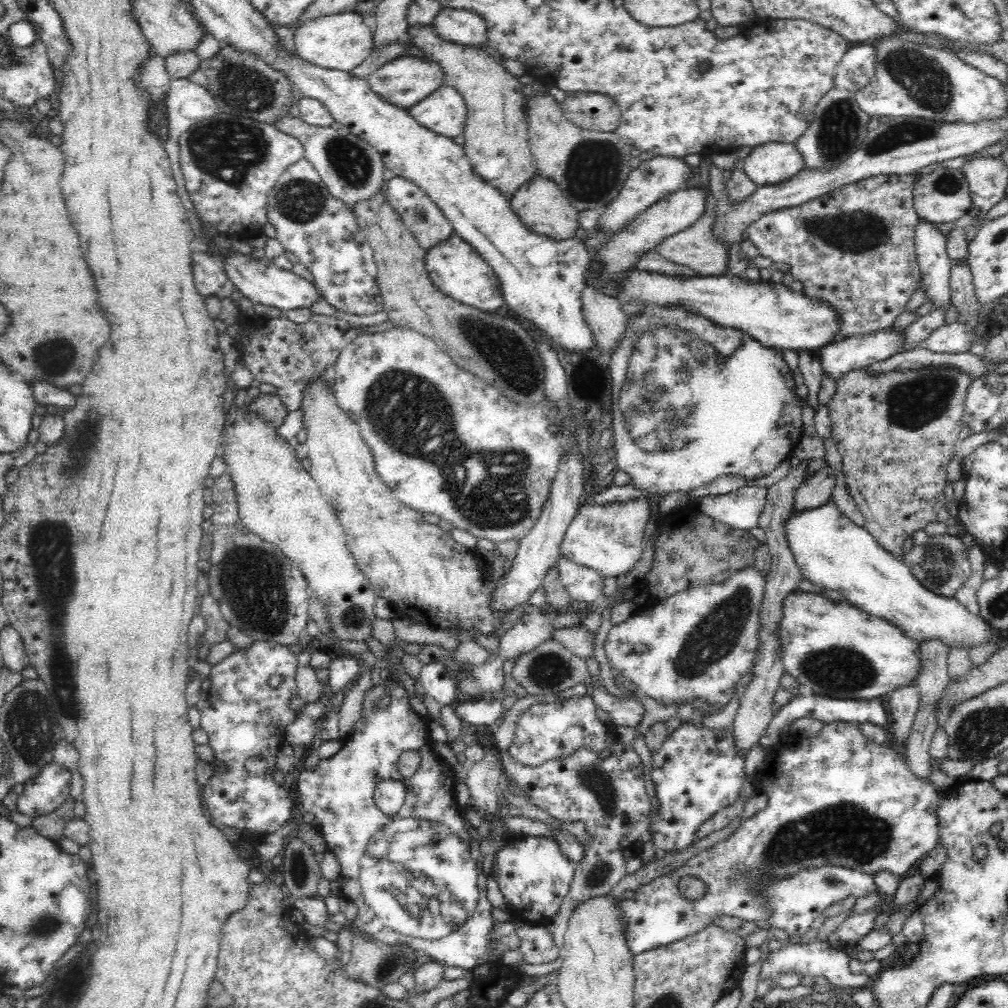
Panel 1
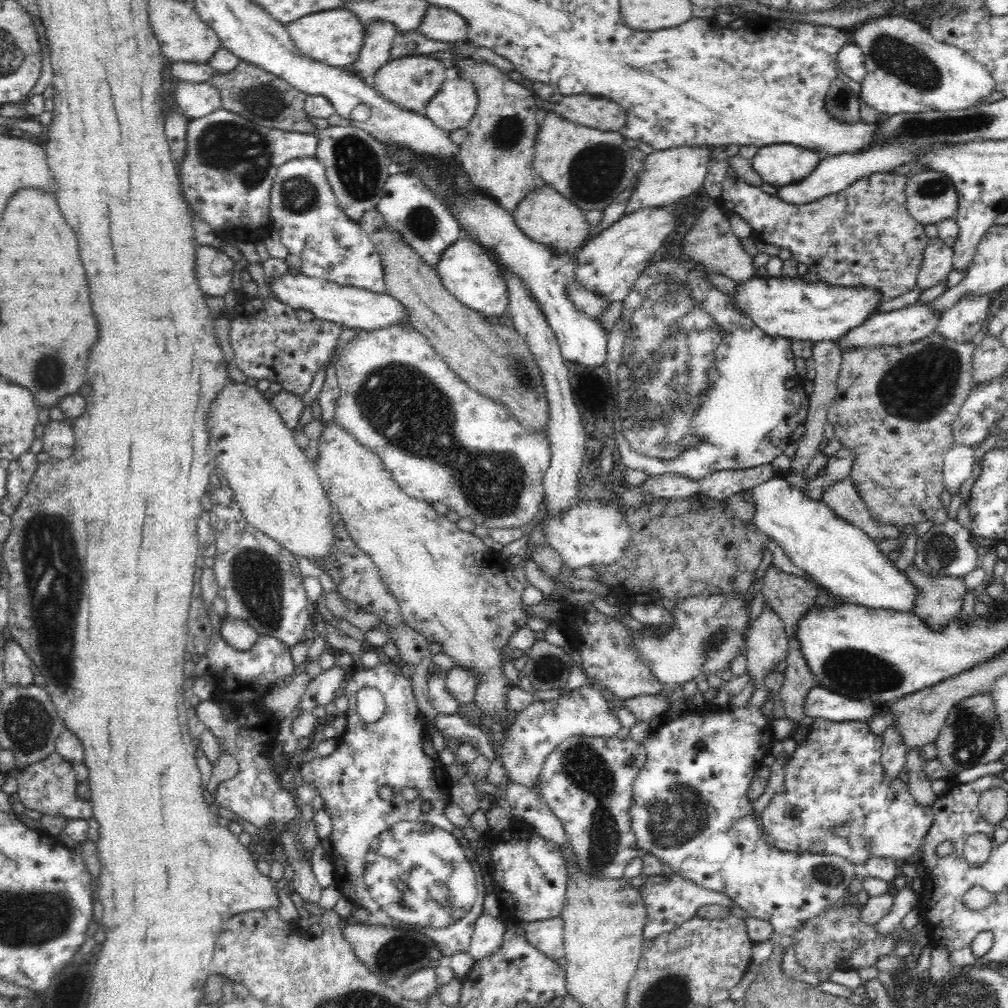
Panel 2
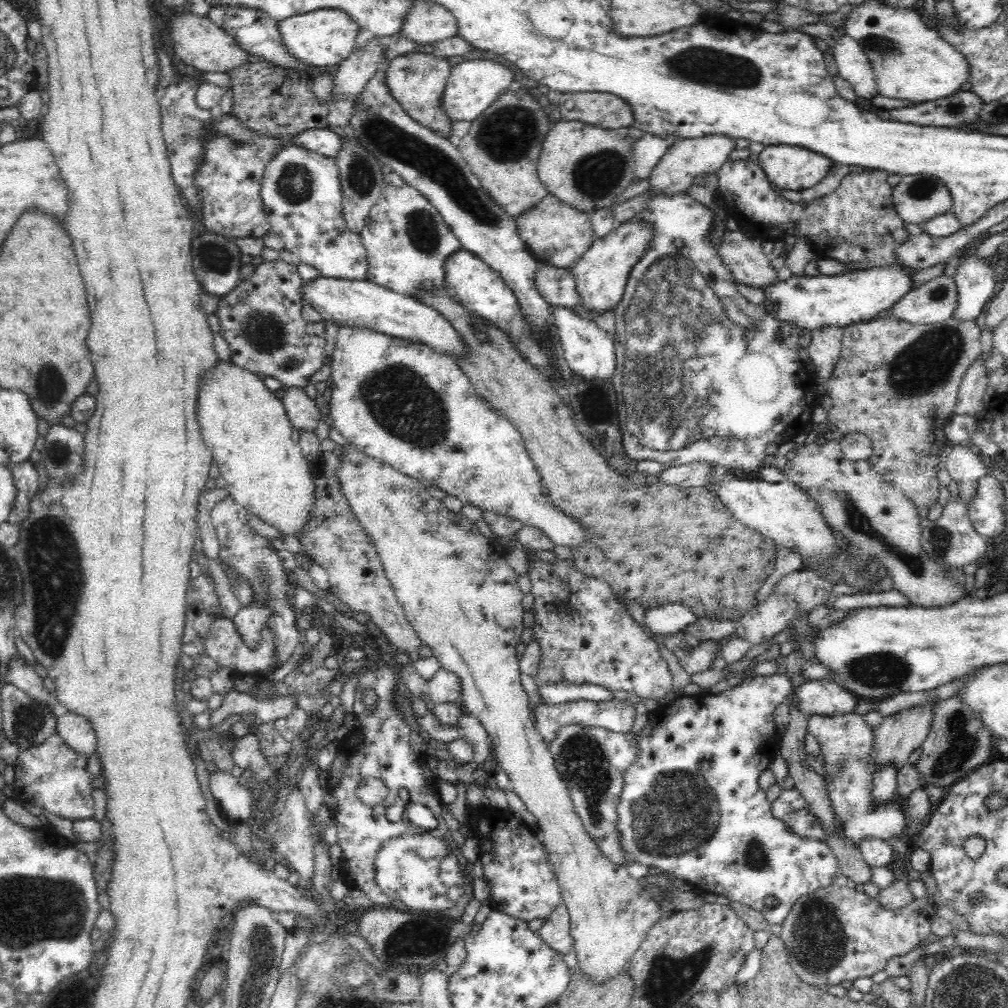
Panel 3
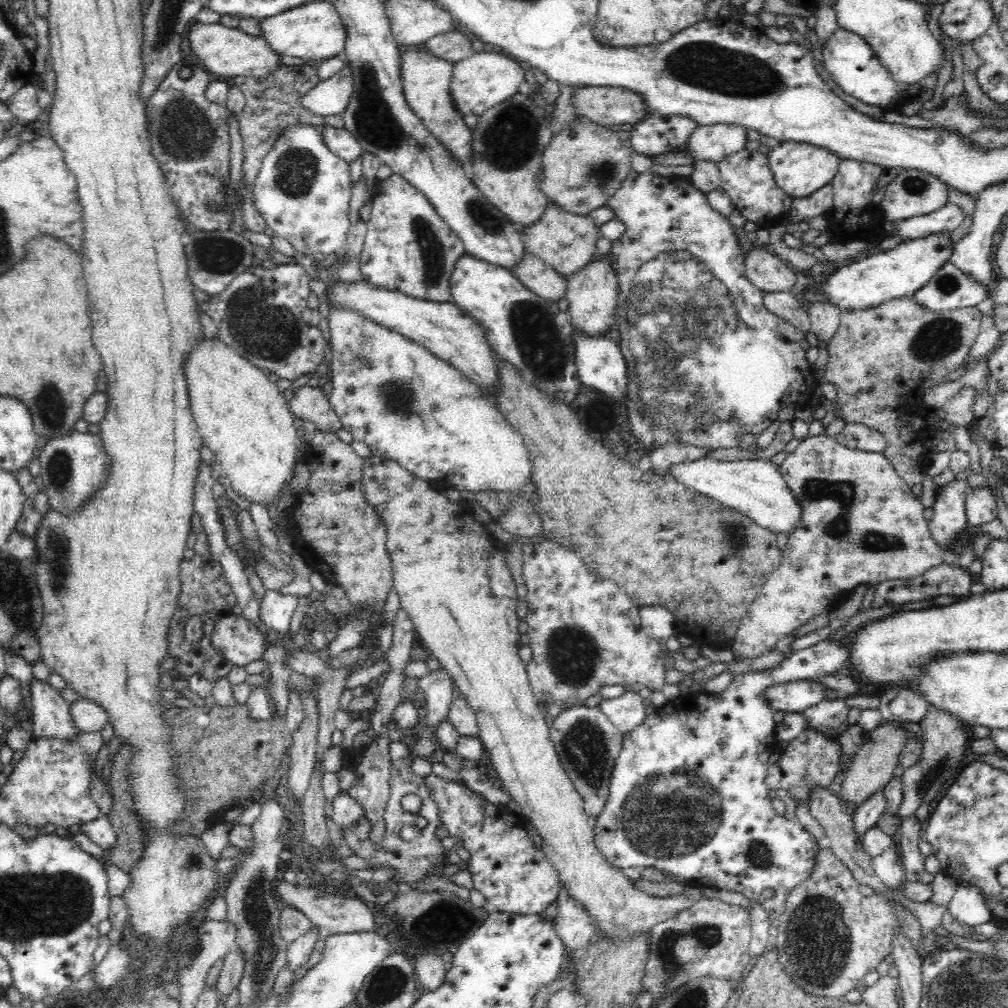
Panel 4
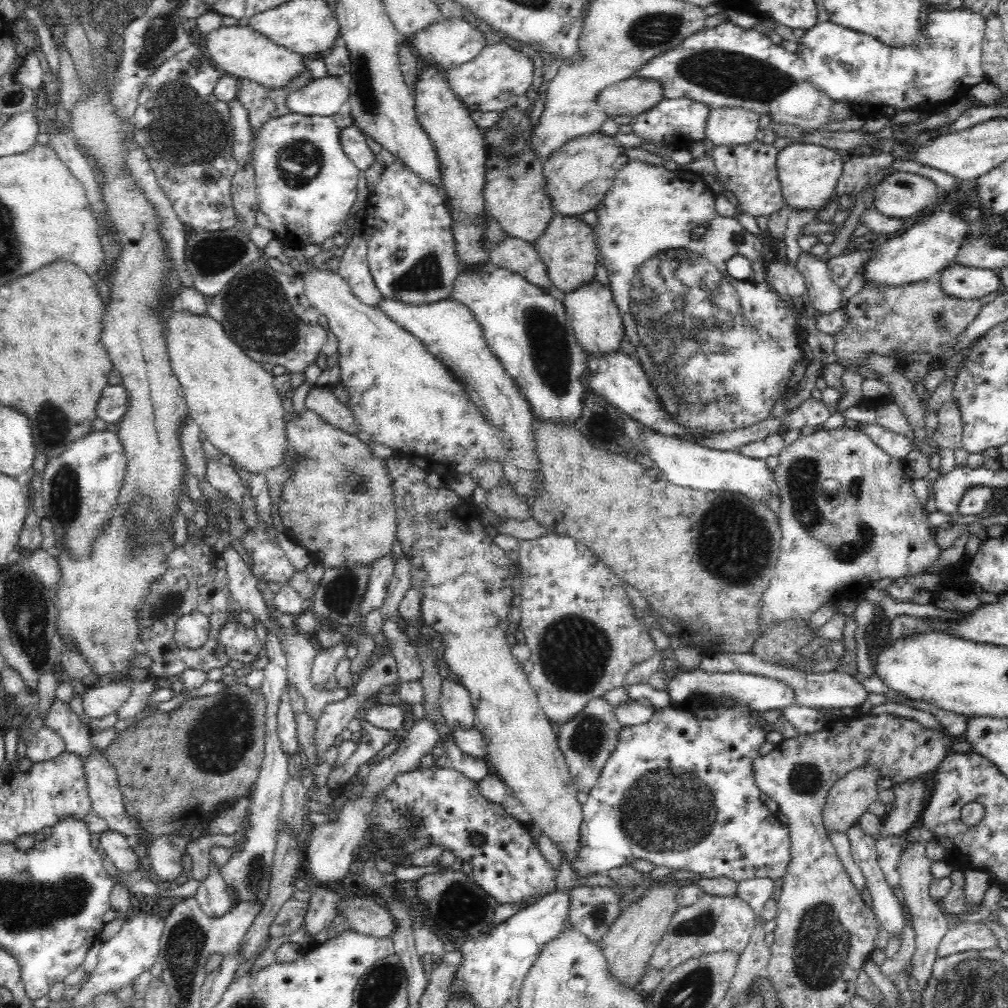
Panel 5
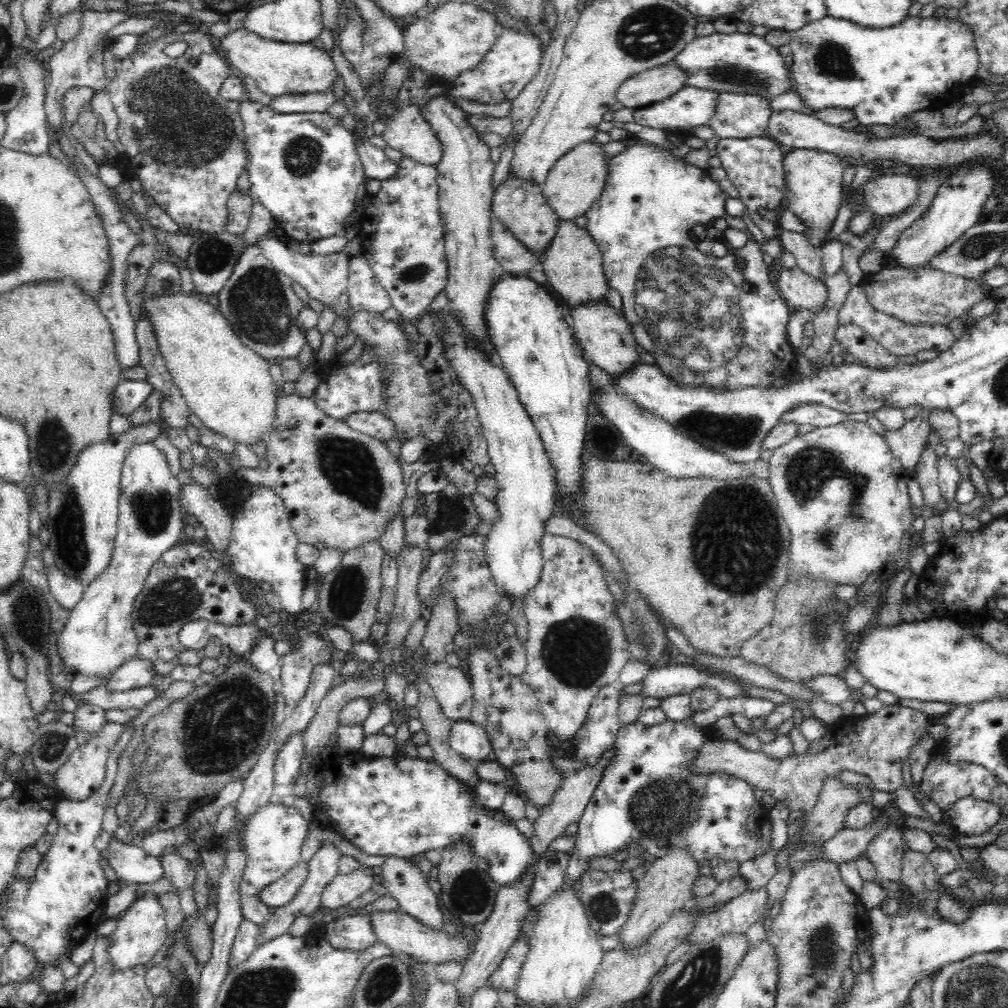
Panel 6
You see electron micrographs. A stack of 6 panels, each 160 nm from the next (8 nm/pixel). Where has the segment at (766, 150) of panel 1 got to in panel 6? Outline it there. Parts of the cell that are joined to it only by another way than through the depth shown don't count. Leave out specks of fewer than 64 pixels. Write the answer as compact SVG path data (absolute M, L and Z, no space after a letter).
M787 149L784 158L782 158L785 182L783 205L794 212L796 217L806 225L805 237L810 244L817 248L826 242L822 238L831 229L838 208L843 202L842 174L844 174L845 167L846 163L842 161L842 157L820 150Z

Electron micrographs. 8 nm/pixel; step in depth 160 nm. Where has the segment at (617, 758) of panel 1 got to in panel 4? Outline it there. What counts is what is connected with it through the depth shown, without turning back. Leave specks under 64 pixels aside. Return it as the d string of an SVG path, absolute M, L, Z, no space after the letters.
M571 707L549 719L549 735L562 768L582 799L586 816L594 823L604 810L610 794L610 779L616 759L623 747L625 734L612 725L598 707Z

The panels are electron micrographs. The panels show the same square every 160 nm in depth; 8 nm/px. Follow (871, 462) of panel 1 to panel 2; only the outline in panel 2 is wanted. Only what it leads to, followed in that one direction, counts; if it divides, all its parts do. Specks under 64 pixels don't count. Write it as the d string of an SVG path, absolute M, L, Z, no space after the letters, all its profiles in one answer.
M932 334L919 340L917 343L904 345L903 347L872 347L871 349L856 349L842 353L842 362L839 368L837 393L828 409L827 422L834 425L835 438L841 448L846 448L853 453L850 481L854 484L857 494L865 503L866 509L872 515L872 521L878 525L890 525L892 527L916 526L921 522L932 521L934 514L941 507L941 496L945 491L943 482L943 461L948 452L955 446L954 420L960 413L961 406L973 387L973 352L972 343L954 343L944 340L940 335Z

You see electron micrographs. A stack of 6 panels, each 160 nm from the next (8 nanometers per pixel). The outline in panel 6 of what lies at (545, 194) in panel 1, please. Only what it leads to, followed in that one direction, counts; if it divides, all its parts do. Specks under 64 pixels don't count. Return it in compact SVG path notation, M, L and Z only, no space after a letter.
M572 220L558 223L554 238L548 242L542 252L541 264L547 276L547 282L564 300L565 310L572 309L582 302L606 301L604 294L606 294L607 280L602 260L602 253L587 227L580 228Z

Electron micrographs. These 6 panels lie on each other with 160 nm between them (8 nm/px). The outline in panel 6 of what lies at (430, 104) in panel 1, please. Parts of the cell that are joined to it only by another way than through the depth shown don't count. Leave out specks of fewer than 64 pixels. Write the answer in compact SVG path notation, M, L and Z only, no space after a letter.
M503 29L500 36L494 40L490 50L484 54L480 64L474 69L462 72L446 87L446 94L470 102L486 104L486 106L499 105L501 102L512 102L522 89L532 82L541 66L543 51L540 46L541 39L531 33L522 33L518 29Z

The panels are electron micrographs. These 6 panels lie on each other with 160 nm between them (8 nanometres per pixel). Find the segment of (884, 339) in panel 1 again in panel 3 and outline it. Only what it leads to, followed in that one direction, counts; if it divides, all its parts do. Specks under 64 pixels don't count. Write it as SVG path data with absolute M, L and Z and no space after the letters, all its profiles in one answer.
M938 276L915 290L908 291L896 300L882 317L894 317L900 323L929 325L944 322L952 317L956 308L955 282Z

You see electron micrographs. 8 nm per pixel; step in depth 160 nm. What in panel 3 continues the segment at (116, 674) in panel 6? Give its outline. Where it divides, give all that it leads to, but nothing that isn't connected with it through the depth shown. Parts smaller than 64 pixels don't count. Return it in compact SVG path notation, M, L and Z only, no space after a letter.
M57 706L54 713L57 719L57 735L66 746L78 755L90 756L96 748L96 735L86 717L66 711L64 706Z

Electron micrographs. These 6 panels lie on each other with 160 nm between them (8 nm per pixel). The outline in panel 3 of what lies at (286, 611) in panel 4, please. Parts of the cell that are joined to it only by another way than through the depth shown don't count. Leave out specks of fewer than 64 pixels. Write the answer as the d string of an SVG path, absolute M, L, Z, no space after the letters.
M262 605L240 607L233 616L232 623L246 647L254 649L261 642L261 630L266 627L268 616L270 616L270 609Z

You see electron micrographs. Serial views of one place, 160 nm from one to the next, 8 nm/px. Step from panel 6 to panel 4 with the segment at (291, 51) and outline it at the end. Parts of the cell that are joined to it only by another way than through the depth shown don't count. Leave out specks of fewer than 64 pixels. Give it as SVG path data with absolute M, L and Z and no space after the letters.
M196 22L191 28L188 27L186 37L194 56L198 59L199 65L202 66L206 72L226 77L227 79L236 76L252 78L264 77L279 66L276 53L270 48L270 45L265 39L262 39L262 37L248 36L246 33L238 29L228 28L220 22L214 24Z

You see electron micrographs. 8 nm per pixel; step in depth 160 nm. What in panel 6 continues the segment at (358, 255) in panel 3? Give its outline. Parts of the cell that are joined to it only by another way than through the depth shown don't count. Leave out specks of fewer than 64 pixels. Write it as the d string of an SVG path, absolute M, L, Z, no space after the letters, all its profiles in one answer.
M243 99L239 101L239 113L245 134L246 152L248 153L249 158L249 164L246 167L249 172L250 194L256 196L258 202L262 203L262 205L267 208L270 215L273 217L274 223L278 224L278 226L282 228L282 231L284 231L284 236L286 236L288 240L312 243L321 238L342 234L344 231L342 224L344 224L348 215L356 208L358 186L363 183L365 177L364 167L362 166L362 163L360 163L358 153L356 153L356 147L354 147L354 135L352 135L352 132L342 127L340 118L336 118L328 112L282 114L270 107L262 106L260 103Z

